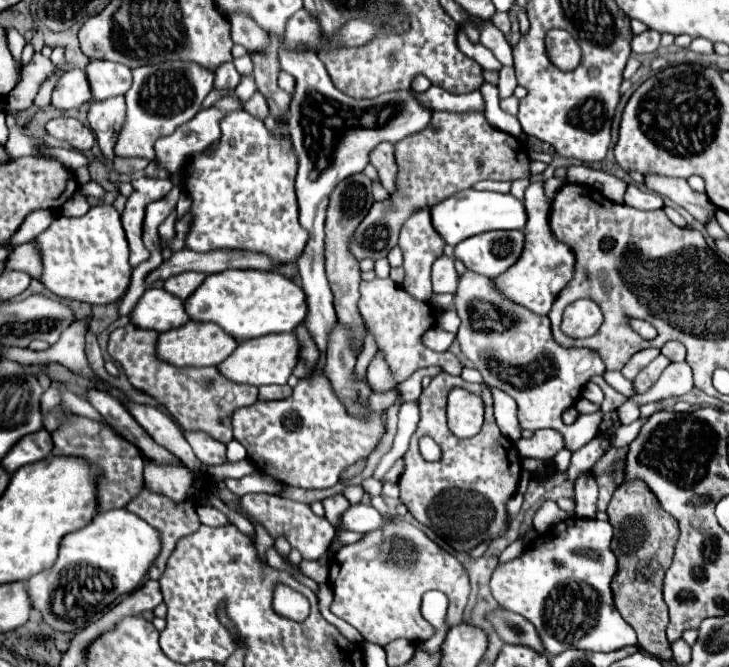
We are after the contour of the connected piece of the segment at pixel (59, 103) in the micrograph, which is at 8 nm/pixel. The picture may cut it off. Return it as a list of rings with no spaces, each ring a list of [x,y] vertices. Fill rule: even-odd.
[[[82,68],[68,70],[58,80],[52,94],[52,104],[60,110],[78,108],[88,100],[92,100],[92,94],[90,94],[90,84],[86,82],[86,70]]]

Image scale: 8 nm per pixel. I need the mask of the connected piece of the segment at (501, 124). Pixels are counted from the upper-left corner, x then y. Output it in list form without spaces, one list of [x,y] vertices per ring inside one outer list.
[[[484,82],[480,88],[486,99],[485,116],[488,122],[512,136],[518,137],[522,132],[522,128],[517,117],[507,114],[500,108],[499,92],[496,86]]]

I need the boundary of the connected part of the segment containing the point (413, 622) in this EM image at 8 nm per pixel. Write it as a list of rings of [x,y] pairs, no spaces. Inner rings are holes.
[[[400,518],[398,522],[386,522],[382,532],[368,532],[360,542],[348,544],[336,552],[330,564],[328,584],[334,592],[330,612],[352,624],[364,640],[380,646],[386,646],[397,638],[424,642],[434,634],[434,628],[420,614],[424,592],[442,590],[448,594],[450,626],[462,622],[462,612],[470,594],[468,574],[462,564],[434,544],[422,530]],[[394,550],[406,550],[406,562],[398,562],[398,558],[394,558]]]

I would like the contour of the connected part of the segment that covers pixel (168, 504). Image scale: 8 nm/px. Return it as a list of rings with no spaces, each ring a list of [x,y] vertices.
[[[144,488],[144,490],[126,506],[126,510],[134,512],[136,516],[140,516],[142,520],[146,520],[146,522],[152,524],[154,528],[158,528],[160,534],[162,534],[162,552],[160,552],[160,556],[156,558],[156,562],[152,564],[152,568],[150,568],[150,572],[148,572],[148,576],[150,576],[152,580],[158,580],[158,578],[162,576],[164,568],[166,568],[166,560],[168,560],[168,556],[172,554],[176,542],[178,542],[182,536],[192,534],[194,530],[198,530],[200,520],[198,520],[198,514],[196,514],[196,506],[194,506],[192,500],[184,500],[184,502],[178,502],[178,504],[176,504],[176,502],[172,502],[172,500],[168,500],[168,498],[160,496],[160,494],[154,494],[154,492],[150,492],[148,488]]]

